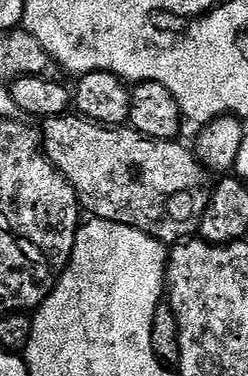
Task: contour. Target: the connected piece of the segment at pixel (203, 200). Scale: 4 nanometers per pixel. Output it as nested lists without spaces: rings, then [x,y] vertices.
[[[76,112],[45,118],[42,126],[44,153],[75,188],[81,207],[91,217],[133,226],[165,244],[191,239],[199,231],[214,182],[180,140],[147,138],[127,125],[102,126]]]

